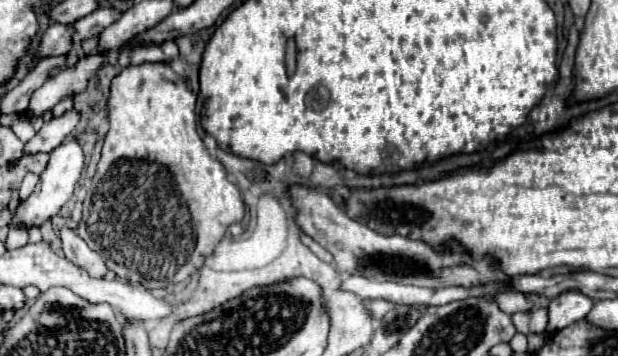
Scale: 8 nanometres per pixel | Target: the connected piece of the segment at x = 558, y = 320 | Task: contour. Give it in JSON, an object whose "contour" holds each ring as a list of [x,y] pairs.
{"contour":[[[565,291],[551,299],[547,311],[549,311],[549,323],[545,333],[553,335],[561,329],[565,329],[569,323],[575,323],[579,319],[585,319],[591,311],[593,301],[581,293],[581,291]]]}

